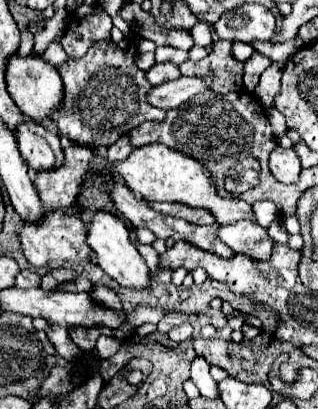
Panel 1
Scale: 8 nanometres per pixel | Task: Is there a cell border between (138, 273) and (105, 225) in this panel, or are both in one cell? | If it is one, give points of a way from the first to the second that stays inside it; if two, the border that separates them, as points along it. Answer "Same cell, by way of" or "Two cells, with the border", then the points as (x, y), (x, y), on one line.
Same cell, by way of (115, 252)

